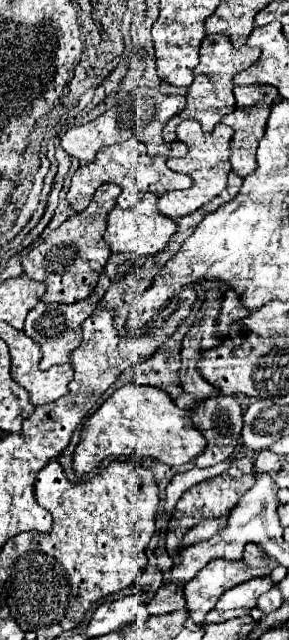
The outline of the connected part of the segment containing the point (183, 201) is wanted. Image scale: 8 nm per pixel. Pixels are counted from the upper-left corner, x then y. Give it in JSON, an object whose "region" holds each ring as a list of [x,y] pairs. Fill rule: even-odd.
{"region":[[[188,119],[181,122],[177,128],[178,139],[188,146],[188,154],[184,158],[170,158],[168,168],[174,172],[184,172],[188,174],[194,182],[190,190],[182,192],[172,192],[172,196],[162,196],[158,200],[158,210],[166,214],[168,218],[180,218],[186,214],[192,214],[198,210],[202,204],[208,200],[216,198],[226,186],[228,186],[228,172],[230,172],[230,140],[232,140],[232,130],[224,124],[218,124],[212,132],[204,132],[198,121]]]}

